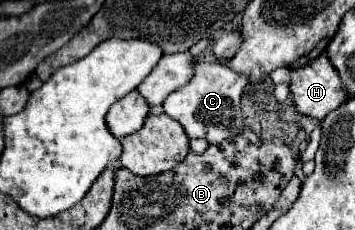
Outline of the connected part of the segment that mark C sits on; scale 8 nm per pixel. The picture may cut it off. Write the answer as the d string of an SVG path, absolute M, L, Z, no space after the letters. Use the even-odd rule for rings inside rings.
M195 62L195 76L189 84L169 94L163 102L167 116L177 120L189 138L203 138L209 144L219 144L229 140L229 136L239 134L245 128L241 110L241 92L247 86L245 76L235 74L225 64L215 62Z

